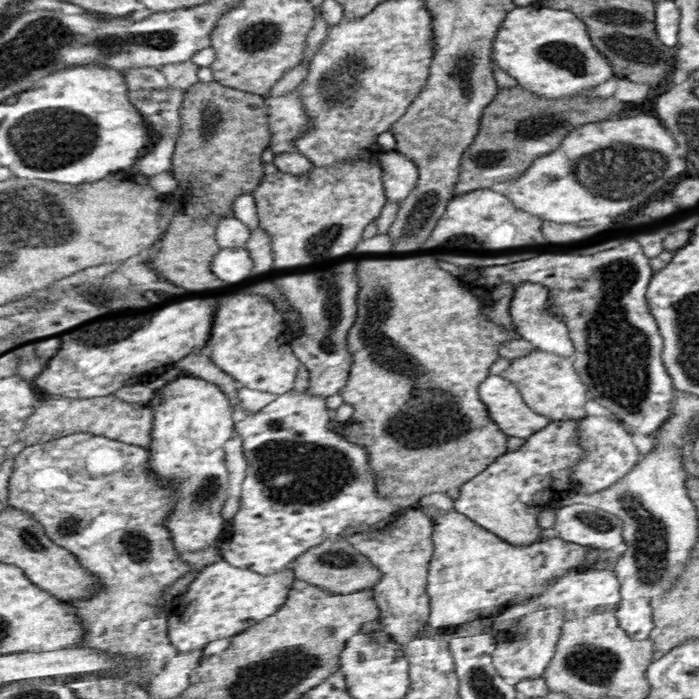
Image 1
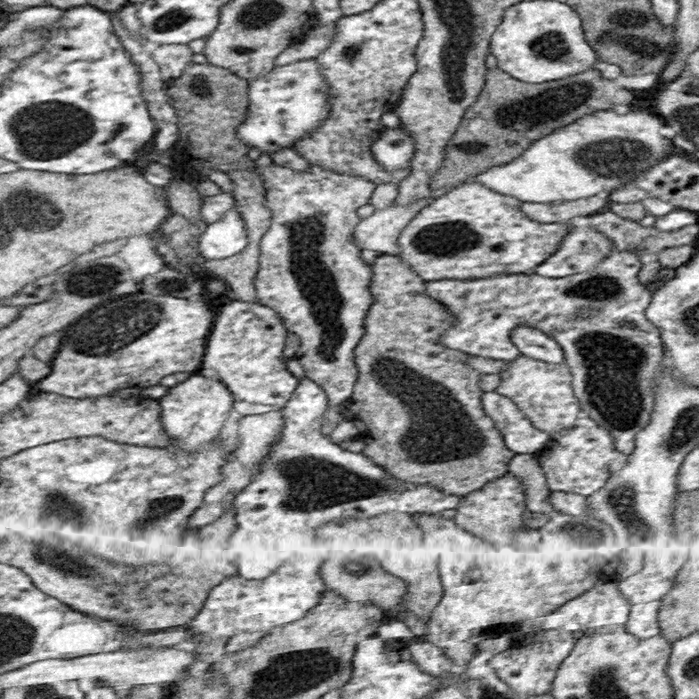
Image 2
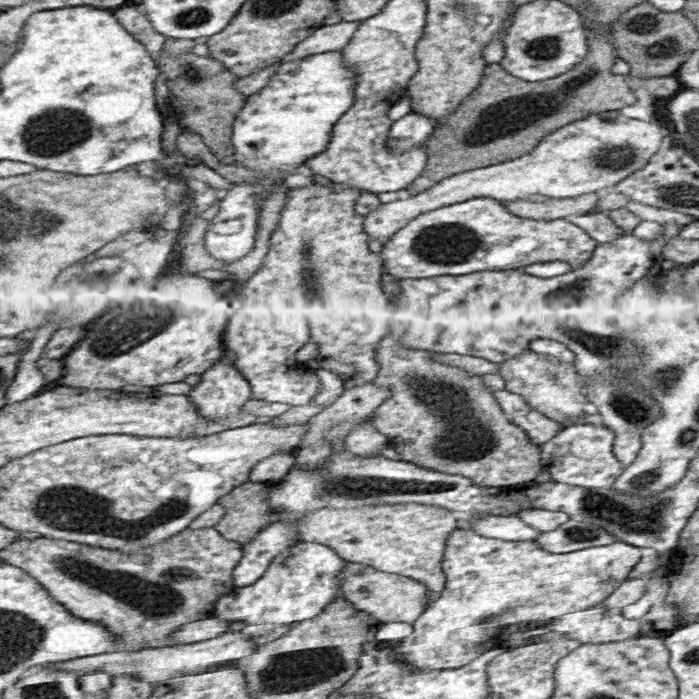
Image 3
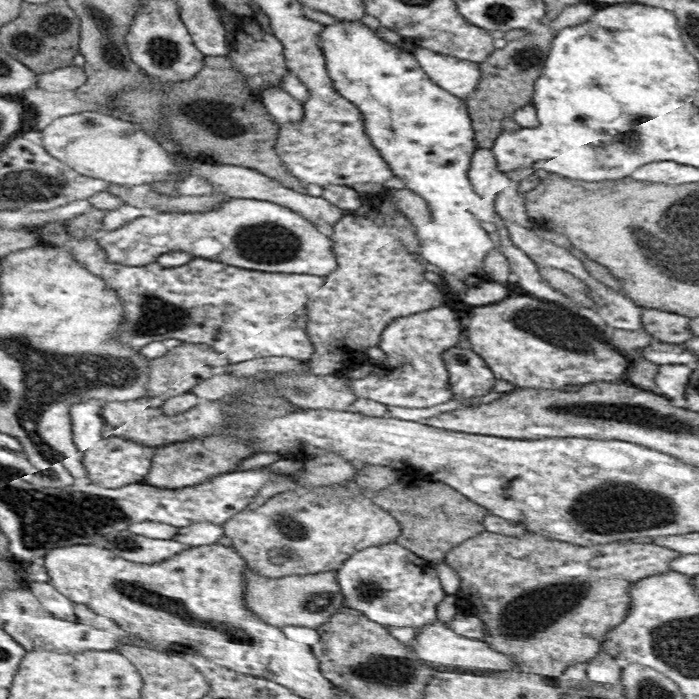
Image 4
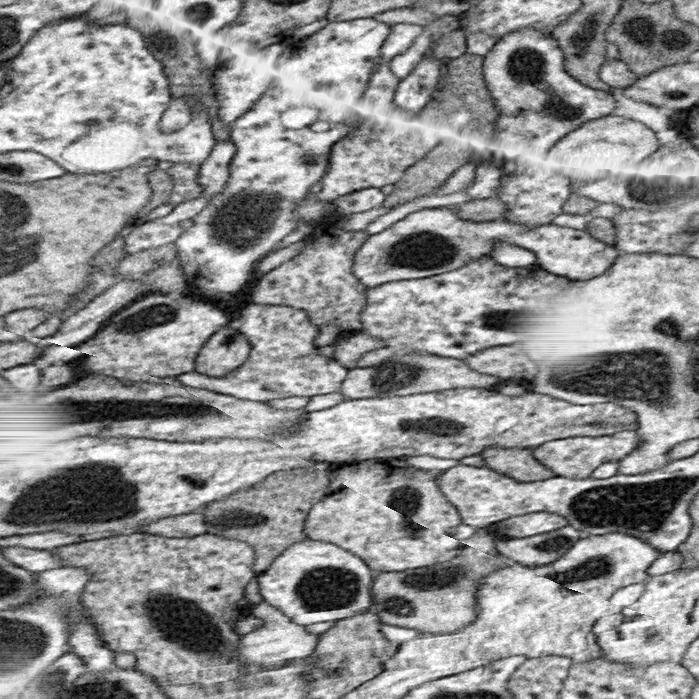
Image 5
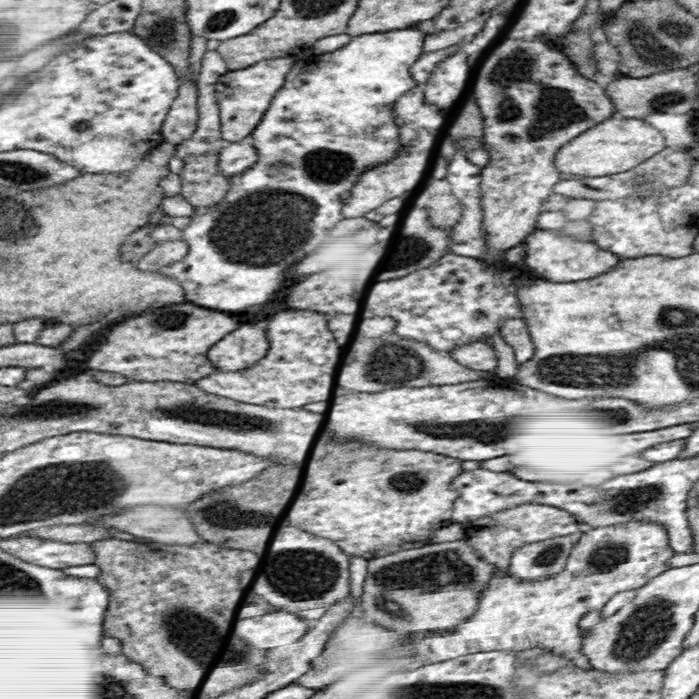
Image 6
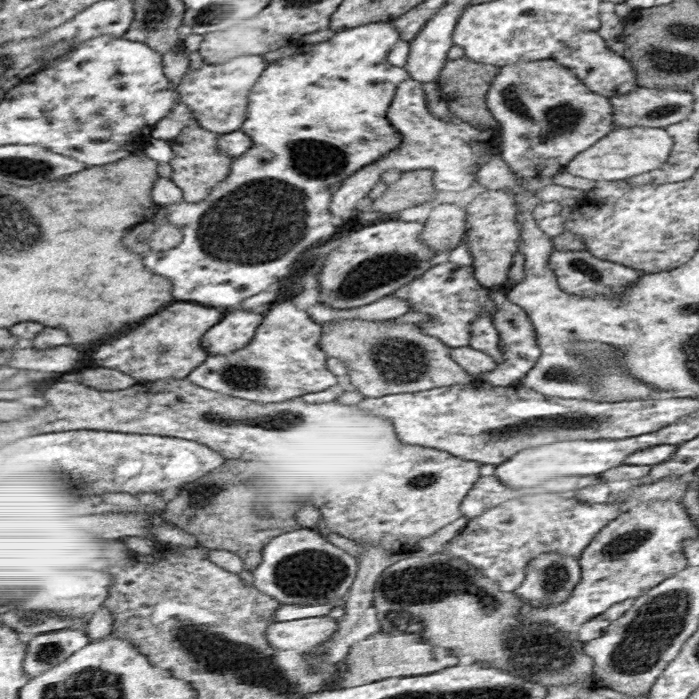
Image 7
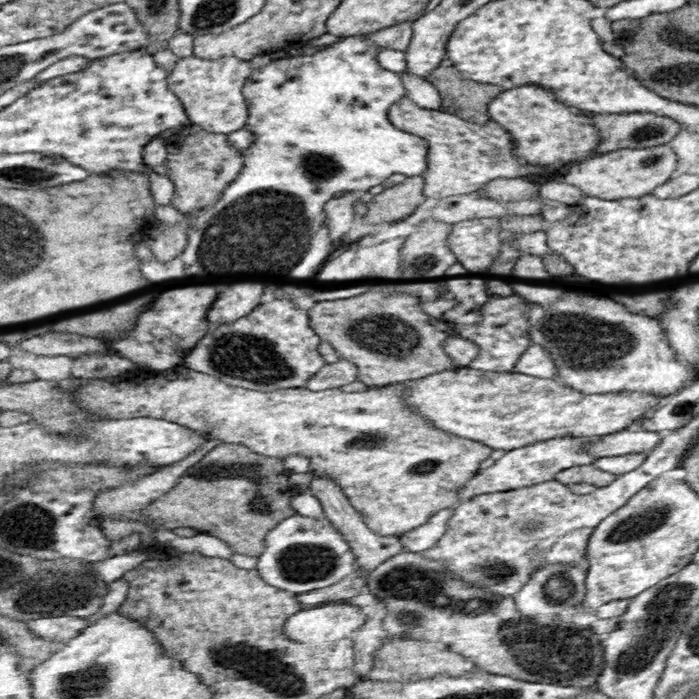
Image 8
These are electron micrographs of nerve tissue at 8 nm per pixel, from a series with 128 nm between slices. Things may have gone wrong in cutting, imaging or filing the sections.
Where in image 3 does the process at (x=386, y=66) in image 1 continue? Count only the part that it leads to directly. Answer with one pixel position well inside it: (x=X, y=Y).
(x=383, y=52)

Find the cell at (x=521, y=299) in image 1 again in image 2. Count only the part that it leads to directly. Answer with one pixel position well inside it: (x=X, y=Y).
(x=529, y=343)

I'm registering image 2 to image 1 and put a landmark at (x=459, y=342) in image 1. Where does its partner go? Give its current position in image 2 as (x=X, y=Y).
(x=456, y=360)

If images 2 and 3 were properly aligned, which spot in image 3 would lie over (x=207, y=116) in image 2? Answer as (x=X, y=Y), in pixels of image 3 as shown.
(x=209, y=116)

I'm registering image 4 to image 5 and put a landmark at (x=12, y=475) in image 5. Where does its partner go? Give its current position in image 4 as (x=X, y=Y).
(x=690, y=475)

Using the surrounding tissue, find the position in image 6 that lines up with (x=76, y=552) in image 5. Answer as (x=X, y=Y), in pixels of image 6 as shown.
(x=70, y=551)

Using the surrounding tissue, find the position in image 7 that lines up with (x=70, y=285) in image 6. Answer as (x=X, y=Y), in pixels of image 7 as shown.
(x=66, y=283)

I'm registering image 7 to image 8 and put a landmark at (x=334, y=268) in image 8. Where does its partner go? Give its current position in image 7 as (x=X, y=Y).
(x=333, y=254)

